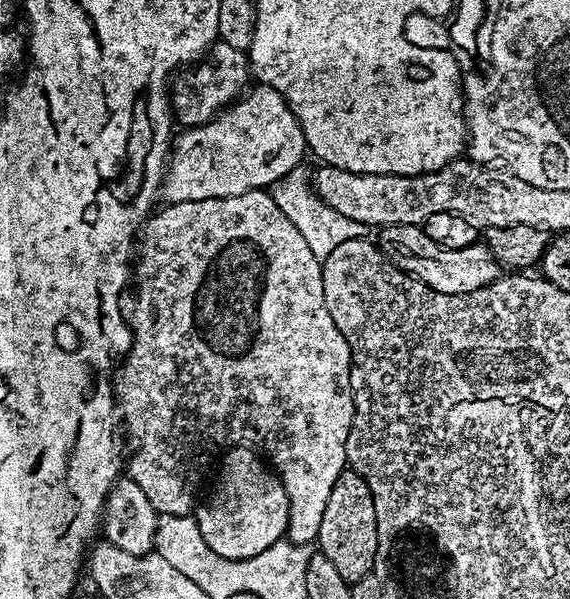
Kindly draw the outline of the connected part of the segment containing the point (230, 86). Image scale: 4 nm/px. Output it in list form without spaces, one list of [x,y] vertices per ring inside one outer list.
[[[216,40],[210,50],[190,68],[184,69],[179,77],[173,82],[171,108],[174,121],[188,128],[213,121],[220,111],[232,105],[248,89],[247,81],[252,81],[253,71],[248,51]]]

